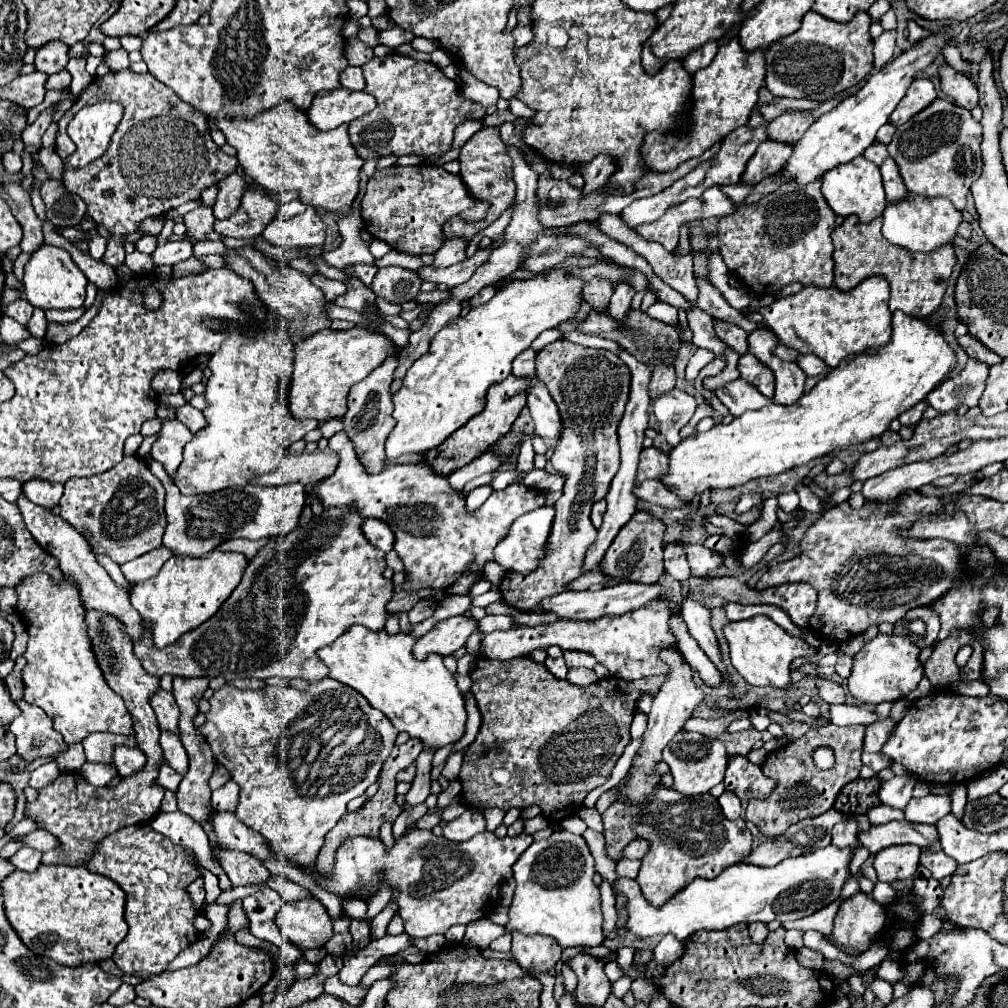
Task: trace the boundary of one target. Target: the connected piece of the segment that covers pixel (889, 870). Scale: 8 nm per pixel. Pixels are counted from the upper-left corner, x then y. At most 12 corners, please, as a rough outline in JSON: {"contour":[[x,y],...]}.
{"contour":[[890,846],[876,854],[878,880],[910,878],[918,846]]}

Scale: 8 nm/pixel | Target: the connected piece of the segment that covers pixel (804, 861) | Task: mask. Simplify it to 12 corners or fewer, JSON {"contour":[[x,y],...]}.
{"contour":[[826,846],[772,868],[696,878],[662,908],[636,880],[638,938],[798,920],[834,902],[854,850]]}

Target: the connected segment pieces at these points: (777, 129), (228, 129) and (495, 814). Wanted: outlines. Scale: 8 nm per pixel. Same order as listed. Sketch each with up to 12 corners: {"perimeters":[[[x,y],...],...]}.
{"perimeters":[[[844,98],[825,101],[810,110],[788,110],[768,126],[774,142],[796,144],[812,122]],[[284,100],[214,118],[244,174],[348,212],[358,158],[348,126],[316,130]],[[488,808],[486,830],[494,832],[496,826],[502,824],[506,810]]]}

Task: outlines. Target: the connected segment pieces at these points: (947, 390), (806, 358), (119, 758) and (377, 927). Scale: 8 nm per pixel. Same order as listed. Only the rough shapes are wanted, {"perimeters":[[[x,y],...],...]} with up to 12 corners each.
{"perimeters":[[[970,358],[926,396],[938,412],[977,406],[988,366]],[[800,354],[796,364],[806,376],[828,374],[830,368],[814,354]],[[116,746],[120,776],[140,770],[146,758],[136,746]],[[392,890],[392,900],[372,920],[371,940],[386,935],[386,928],[396,914],[399,892]]]}

